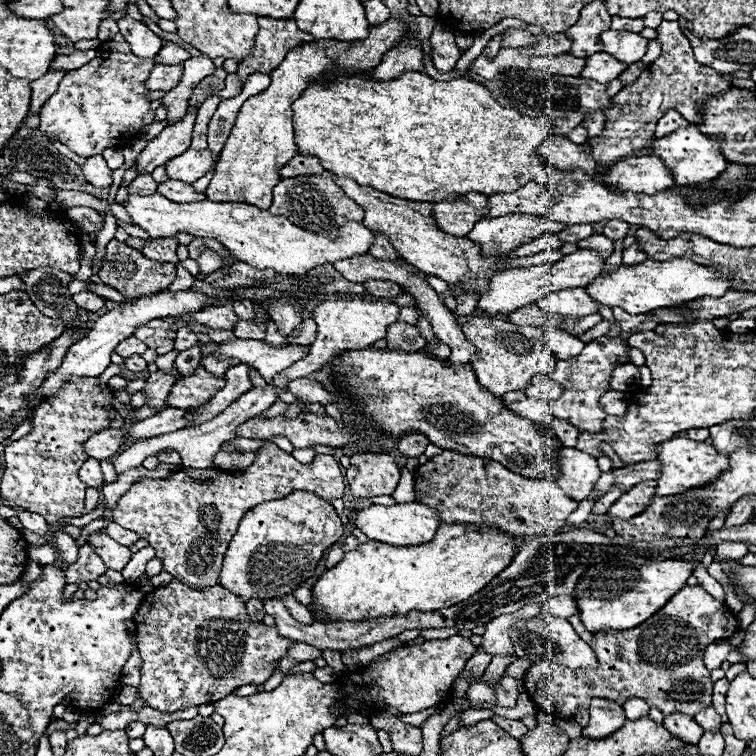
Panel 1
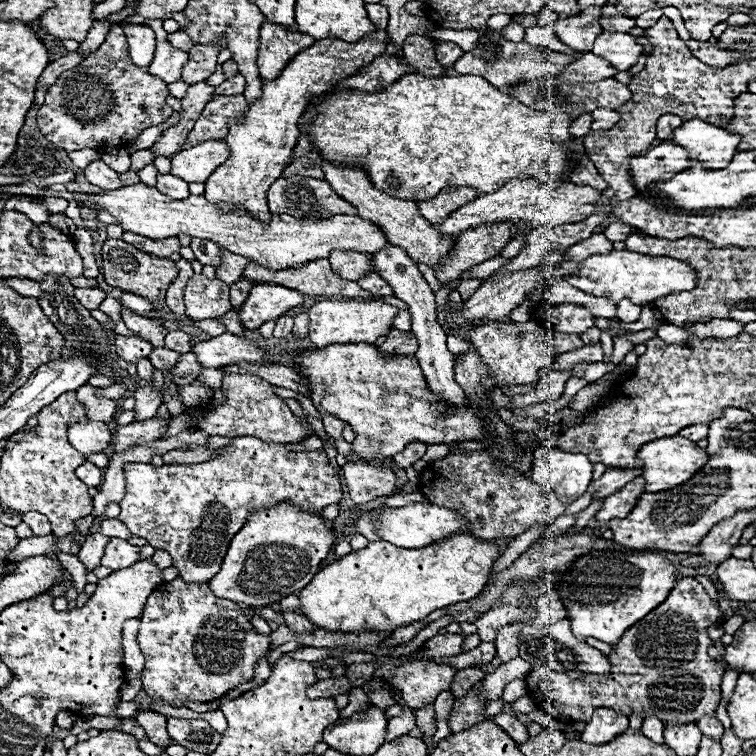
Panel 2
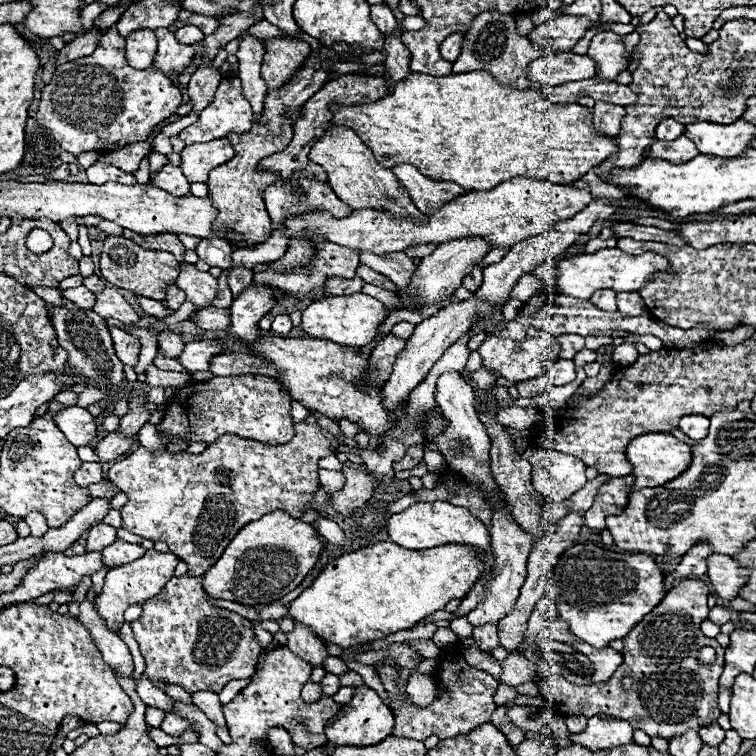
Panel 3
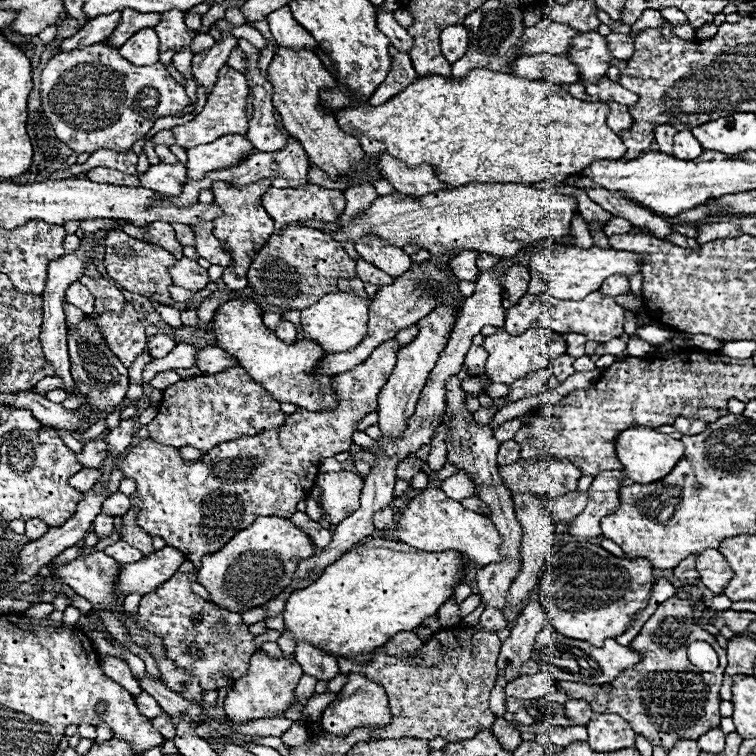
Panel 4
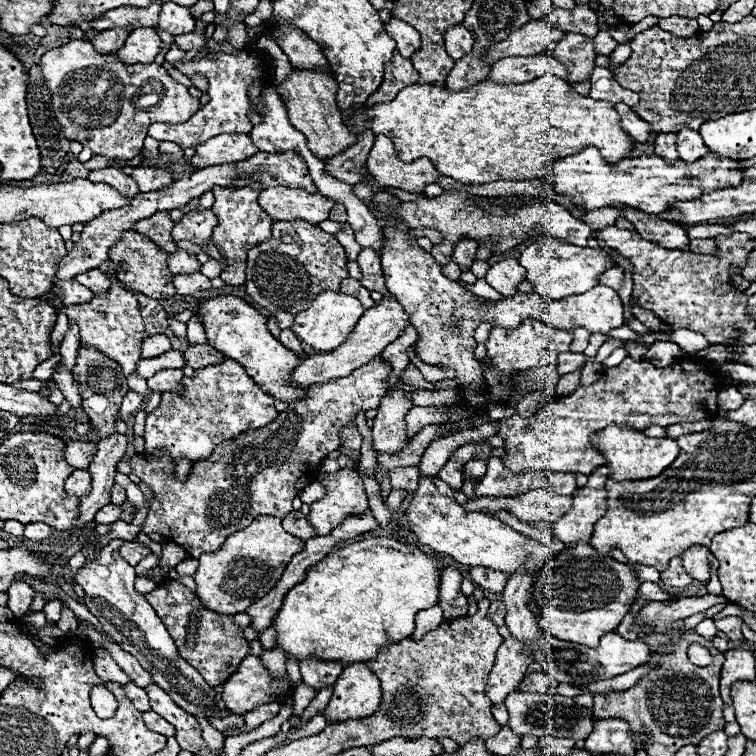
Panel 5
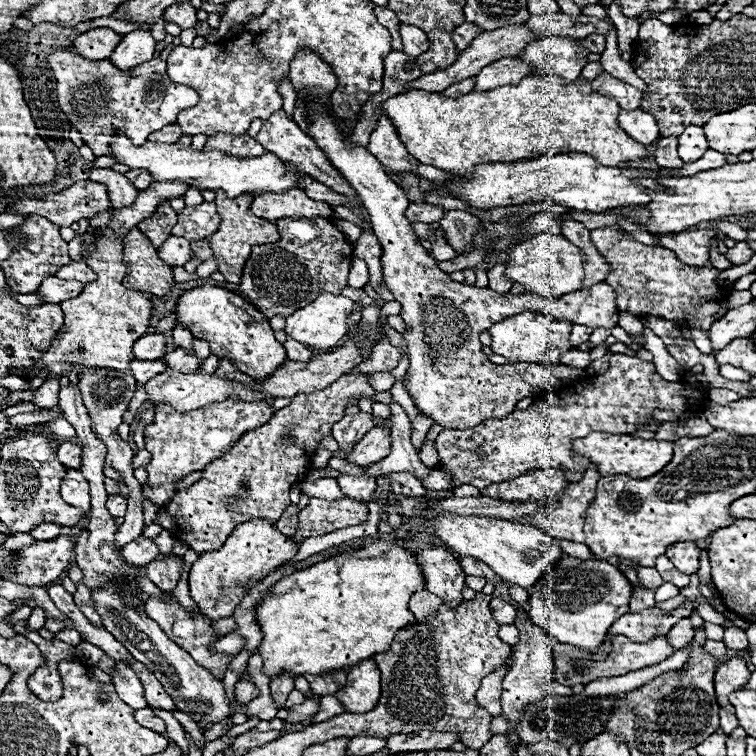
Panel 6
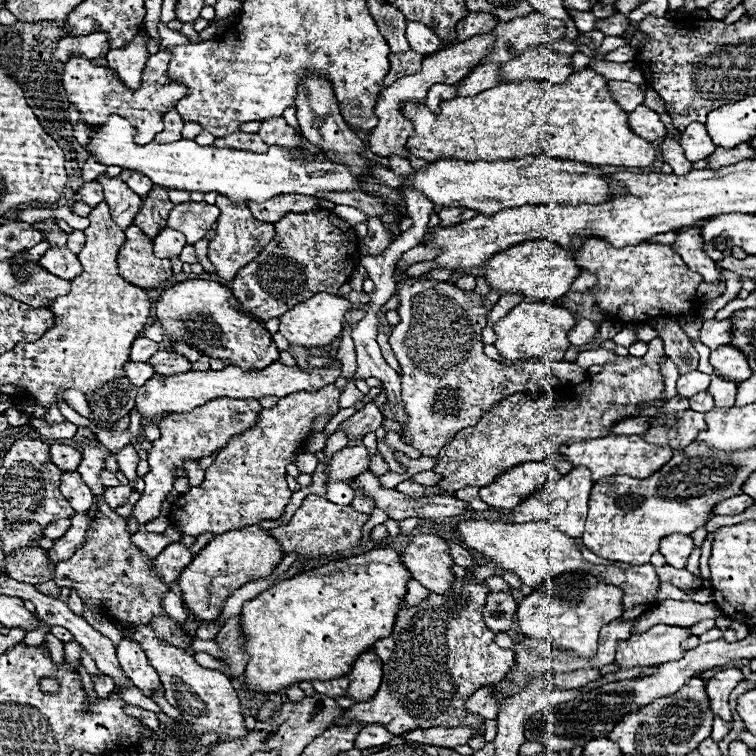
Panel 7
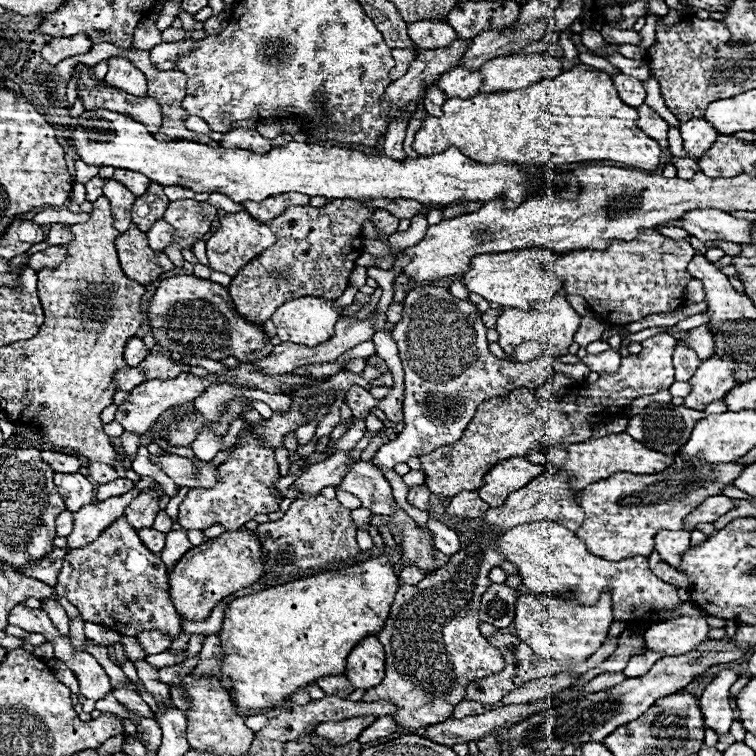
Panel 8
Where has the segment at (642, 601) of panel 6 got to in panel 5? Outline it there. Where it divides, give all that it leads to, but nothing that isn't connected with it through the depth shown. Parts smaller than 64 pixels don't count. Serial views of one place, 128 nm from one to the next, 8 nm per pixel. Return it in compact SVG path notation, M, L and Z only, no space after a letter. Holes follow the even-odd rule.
M646 582L646 584L640 586L640 598L648 598L648 600L654 600L654 602L664 602L664 600L672 600L674 596L664 592L658 584Z

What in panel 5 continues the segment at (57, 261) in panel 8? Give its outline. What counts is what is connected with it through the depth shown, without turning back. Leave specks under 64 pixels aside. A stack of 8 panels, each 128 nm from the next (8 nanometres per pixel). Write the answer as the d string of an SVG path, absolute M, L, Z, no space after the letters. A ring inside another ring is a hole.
M90 270L90 272L86 272L86 274L78 274L78 278L76 278L82 286L86 286L88 290L92 290L94 294L98 294L98 296L102 296L102 294L106 294L108 290L110 290L110 280L108 280L108 276L104 274L104 272L100 272L100 270Z

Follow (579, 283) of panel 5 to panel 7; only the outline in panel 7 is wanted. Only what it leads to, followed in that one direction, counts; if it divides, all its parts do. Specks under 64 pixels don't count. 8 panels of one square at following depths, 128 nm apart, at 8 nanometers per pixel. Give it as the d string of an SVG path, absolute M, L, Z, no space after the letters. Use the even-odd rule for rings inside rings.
M528 240L508 250L496 254L486 262L486 280L490 288L500 290L500 294L520 292L532 300L552 300L564 296L572 282L580 276L580 268L574 262L574 250L562 248L550 240Z

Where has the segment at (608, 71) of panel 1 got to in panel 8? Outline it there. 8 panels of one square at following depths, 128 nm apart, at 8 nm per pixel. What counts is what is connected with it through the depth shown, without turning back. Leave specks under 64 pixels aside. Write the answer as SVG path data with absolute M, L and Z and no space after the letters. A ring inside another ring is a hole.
M454 68L438 80L438 86L446 92L448 98L474 98L482 86L482 74L480 70Z

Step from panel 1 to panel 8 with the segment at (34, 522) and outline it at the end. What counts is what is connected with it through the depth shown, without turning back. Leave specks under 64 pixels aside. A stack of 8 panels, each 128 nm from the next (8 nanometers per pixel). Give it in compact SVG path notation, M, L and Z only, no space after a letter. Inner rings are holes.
M66 510L66 514L60 514L56 520L56 534L68 536L72 532L72 514Z

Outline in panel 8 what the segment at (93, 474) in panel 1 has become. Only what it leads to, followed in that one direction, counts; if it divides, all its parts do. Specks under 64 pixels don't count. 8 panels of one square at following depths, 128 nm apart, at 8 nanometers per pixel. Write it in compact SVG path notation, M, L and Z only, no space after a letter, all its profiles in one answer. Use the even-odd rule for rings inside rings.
M74 472L74 474L56 474L54 482L58 486L60 496L66 502L66 510L76 512L82 506L88 506L88 504L94 502L94 486L80 472Z

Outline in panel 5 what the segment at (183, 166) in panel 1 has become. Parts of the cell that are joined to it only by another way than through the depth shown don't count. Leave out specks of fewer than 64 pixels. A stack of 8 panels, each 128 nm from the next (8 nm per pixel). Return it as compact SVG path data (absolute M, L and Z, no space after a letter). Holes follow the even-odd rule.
M218 134L196 146L196 154L190 158L190 166L208 168L216 164L234 164L250 158L256 152L258 148L250 142L248 134Z

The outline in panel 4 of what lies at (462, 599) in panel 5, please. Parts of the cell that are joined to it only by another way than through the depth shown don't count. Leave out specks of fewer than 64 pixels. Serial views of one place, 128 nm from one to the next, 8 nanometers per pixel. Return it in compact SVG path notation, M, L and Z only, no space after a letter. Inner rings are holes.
M450 598L446 604L440 606L438 618L440 618L440 626L442 626L442 628L454 628L454 626L460 624L460 618L458 618L458 604L454 602L454 598Z

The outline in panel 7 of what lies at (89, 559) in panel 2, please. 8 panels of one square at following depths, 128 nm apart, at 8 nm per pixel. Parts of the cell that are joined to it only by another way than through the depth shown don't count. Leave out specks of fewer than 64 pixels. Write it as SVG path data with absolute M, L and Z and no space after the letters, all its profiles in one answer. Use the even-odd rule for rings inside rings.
M120 484L116 488L106 488L104 492L104 500L108 502L110 508L118 508L118 506L124 506L128 496L132 494L132 488L128 484Z

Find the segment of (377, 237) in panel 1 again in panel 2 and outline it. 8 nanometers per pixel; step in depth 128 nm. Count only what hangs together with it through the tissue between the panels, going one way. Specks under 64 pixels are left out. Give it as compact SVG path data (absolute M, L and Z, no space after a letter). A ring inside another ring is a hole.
M388 244L384 250L372 254L372 266L376 268L376 272L390 282L390 286L396 292L396 298L404 300L410 308L412 314L412 332L418 336L418 352L416 358L420 360L420 366L424 370L426 382L430 386L430 390L436 390L444 400L452 402L452 404L466 404L466 394L464 390L454 382L454 354L448 352L446 348L446 332L442 330L442 326L436 322L436 302L434 302L434 292L432 288L426 284L426 280L422 278L418 266L406 256L406 252L398 246Z

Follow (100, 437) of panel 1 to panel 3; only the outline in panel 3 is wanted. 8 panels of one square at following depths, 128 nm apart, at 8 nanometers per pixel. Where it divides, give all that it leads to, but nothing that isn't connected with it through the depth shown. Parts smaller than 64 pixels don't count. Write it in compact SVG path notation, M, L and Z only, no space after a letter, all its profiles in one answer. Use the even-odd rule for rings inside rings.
M70 406L62 412L58 412L54 418L56 418L58 428L66 434L70 444L74 444L76 448L92 444L98 436L98 420L92 418L86 412L86 408Z

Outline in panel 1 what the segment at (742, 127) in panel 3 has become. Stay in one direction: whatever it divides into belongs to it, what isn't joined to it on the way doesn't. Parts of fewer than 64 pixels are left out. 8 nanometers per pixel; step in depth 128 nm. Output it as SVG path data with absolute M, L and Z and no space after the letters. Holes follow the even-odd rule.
M690 124L688 128L676 130L674 134L666 136L666 138L656 138L650 146L652 154L662 158L664 164L672 170L674 180L678 186L690 186L690 184L700 184L706 180L712 180L716 176L722 174L722 170L726 168L726 160L722 158L720 150L718 150L718 142L706 138L704 134L698 132L696 124Z

